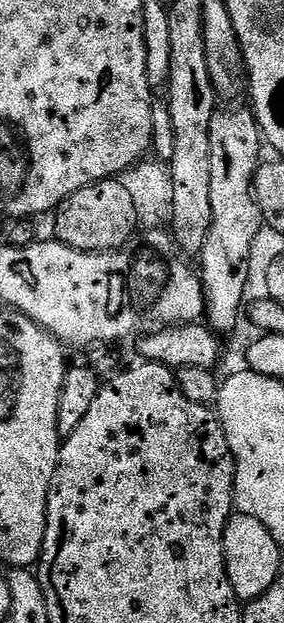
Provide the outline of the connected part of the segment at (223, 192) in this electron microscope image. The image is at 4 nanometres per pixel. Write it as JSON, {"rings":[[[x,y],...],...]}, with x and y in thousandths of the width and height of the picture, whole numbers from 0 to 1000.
{"rings":[[[803,172],[792,178],[789,173],[764,177],[739,201],[739,342],[746,353],[736,372],[725,374],[725,387],[697,411],[697,440],[704,456],[718,461],[725,518],[761,535],[827,528],[831,517],[845,512],[845,485],[859,486],[866,480],[859,459],[870,454],[880,393],[923,363],[915,331],[901,327],[901,315],[887,311],[887,286],[923,260],[915,230],[923,236],[915,204],[884,177],[842,178],[831,172]]]}

